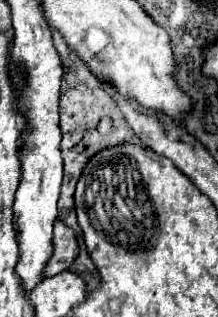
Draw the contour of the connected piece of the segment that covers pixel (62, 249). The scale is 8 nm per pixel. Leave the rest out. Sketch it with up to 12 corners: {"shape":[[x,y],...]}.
{"shape":[[54,224],[54,256],[44,270],[56,276],[78,256],[76,232]]}

